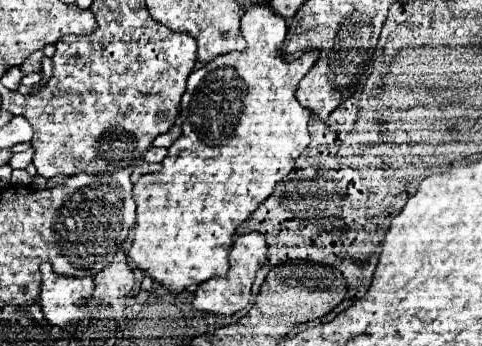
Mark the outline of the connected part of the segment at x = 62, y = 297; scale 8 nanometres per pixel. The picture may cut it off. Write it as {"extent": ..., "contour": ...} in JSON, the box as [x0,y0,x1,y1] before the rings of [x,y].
{"extent":[39,264,93,330],"contour":[[[43,264],[41,274],[43,282],[39,304],[45,314],[45,320],[51,326],[69,330],[69,326],[77,324],[77,320],[83,318],[83,306],[91,298],[79,296],[93,296],[93,278],[75,280],[73,276],[55,276],[55,272],[51,272],[51,264]]]}

